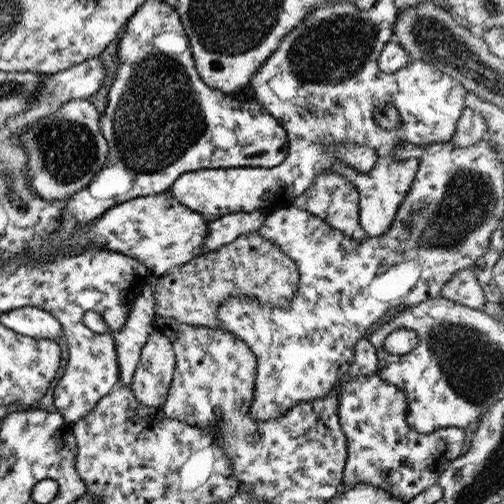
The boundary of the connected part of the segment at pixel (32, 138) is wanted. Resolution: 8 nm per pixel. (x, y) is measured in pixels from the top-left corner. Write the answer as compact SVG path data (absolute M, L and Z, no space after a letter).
M72 99L56 112L27 126L16 136L28 151L27 177L32 188L49 201L70 198L90 184L93 176L106 162L109 148L99 127L100 112L86 99Z

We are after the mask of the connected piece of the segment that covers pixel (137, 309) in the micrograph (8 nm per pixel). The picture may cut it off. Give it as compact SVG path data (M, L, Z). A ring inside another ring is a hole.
M152 285L144 287L130 308L125 322L126 326L122 326L122 330L114 332L121 384L131 384L133 374L138 368L140 350L146 344L148 336L156 332L155 294L156 289Z

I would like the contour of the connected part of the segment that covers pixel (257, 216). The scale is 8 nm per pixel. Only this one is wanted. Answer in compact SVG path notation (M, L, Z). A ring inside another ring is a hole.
M258 209L252 212L232 213L211 219L209 234L205 238L203 250L197 256L216 250L223 244L234 242L238 235L258 230L269 214L265 210Z

